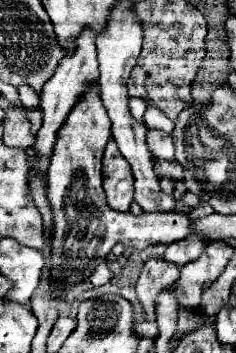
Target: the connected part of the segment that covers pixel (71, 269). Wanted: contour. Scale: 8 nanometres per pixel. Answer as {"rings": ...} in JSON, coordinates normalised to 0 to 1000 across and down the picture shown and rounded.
{"rings":[[[394,241],[369,269],[292,320],[275,354],[242,377],[216,473],[199,484],[199,564],[216,575],[216,739],[208,773],[233,802],[309,813],[360,796],[419,739],[436,739],[487,688],[555,705],[614,705],[631,694],[733,688],[809,666],[809,620],[767,598],[716,603],[504,603],[445,569],[428,530],[428,439],[470,394],[470,343],[419,275],[419,241]]]}

